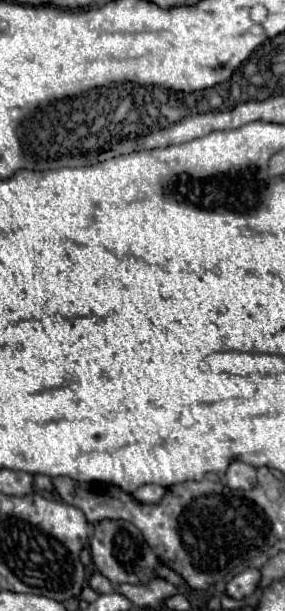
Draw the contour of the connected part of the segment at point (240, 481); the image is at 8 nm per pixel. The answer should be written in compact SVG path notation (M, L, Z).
M234 460L226 470L226 484L230 488L252 488L256 484L256 468L246 462Z

